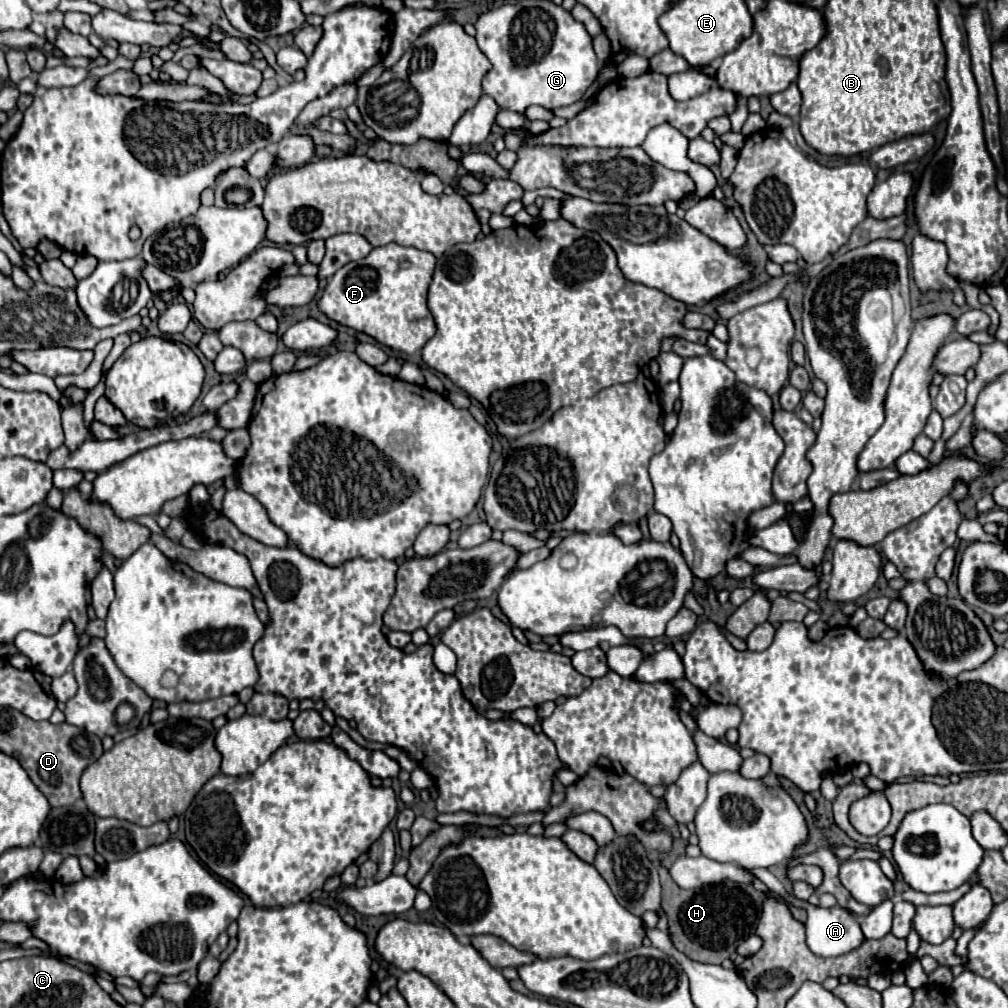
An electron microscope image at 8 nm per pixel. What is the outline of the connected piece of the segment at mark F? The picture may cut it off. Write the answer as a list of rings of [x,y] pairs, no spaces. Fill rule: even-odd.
[[[396,243],[374,247],[368,257],[344,265],[328,279],[318,307],[328,319],[362,331],[384,347],[412,355],[420,351],[436,333],[434,317],[426,305],[426,293],[432,281],[434,265],[436,257],[430,251]],[[400,261],[408,261],[410,265],[402,267]]]

